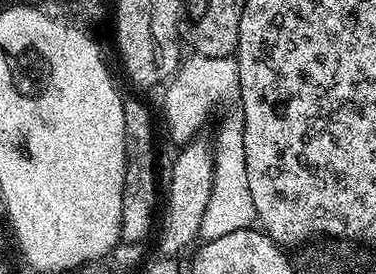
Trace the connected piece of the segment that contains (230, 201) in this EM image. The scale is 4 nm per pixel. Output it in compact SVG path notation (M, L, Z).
M228 119L220 127L214 142L214 181L210 189L210 201L206 201L206 213L202 213L199 238L207 241L238 233L238 229L252 227L257 222L254 200L250 197L250 180L246 177L246 149L244 148L244 120Z

